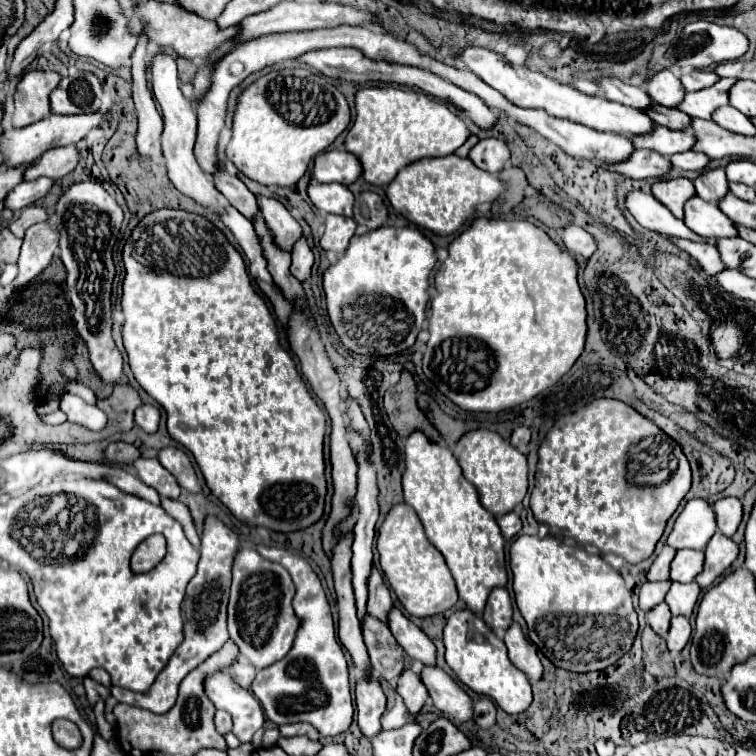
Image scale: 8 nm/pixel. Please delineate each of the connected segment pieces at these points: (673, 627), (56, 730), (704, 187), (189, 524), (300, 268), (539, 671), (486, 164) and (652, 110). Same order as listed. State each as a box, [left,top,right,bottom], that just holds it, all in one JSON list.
[[666,616,690,654],[52,724,80,746],[694,168,728,202],[162,498,200,548],[290,238,314,282],[504,622,544,682],[468,138,510,174],[646,106,692,130]]

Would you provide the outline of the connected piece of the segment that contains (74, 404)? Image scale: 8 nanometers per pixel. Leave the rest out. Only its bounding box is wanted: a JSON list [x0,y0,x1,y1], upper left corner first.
[60,394,106,432]

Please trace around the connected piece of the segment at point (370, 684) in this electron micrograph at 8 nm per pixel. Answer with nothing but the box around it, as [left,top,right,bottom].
[356,678,386,738]

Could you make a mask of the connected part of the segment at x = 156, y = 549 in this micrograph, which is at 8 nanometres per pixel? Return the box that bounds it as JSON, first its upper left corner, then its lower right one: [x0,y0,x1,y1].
[132,534,166,572]

